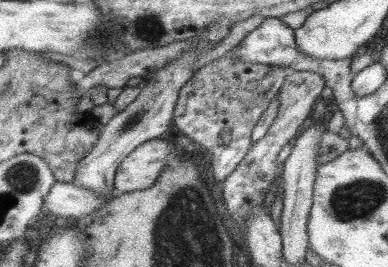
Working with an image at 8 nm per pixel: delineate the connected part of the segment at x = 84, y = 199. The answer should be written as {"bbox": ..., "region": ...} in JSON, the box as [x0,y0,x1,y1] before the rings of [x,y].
{"bbox":[43,182,106,219],"region":[[[55,182],[44,197],[43,207],[59,219],[85,217],[106,202],[100,195],[72,183]]]}

